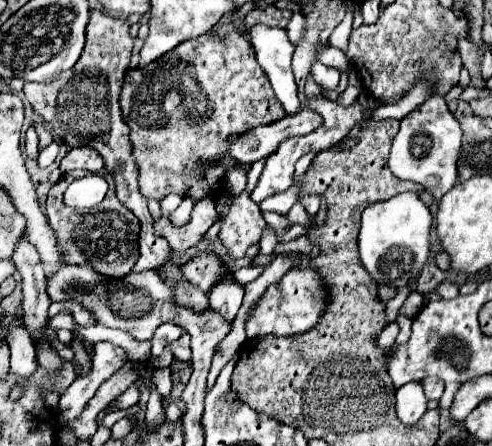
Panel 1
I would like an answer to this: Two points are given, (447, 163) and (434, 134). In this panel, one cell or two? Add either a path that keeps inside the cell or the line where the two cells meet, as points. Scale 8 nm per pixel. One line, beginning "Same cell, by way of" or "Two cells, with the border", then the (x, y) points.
Same cell, by way of (447, 146)

